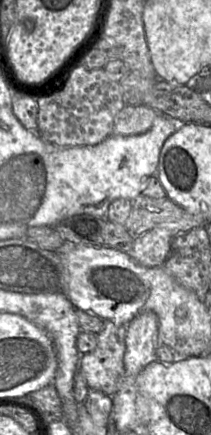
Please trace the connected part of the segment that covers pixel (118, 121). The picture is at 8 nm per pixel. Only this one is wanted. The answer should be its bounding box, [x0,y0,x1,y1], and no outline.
[112,105,159,136]

